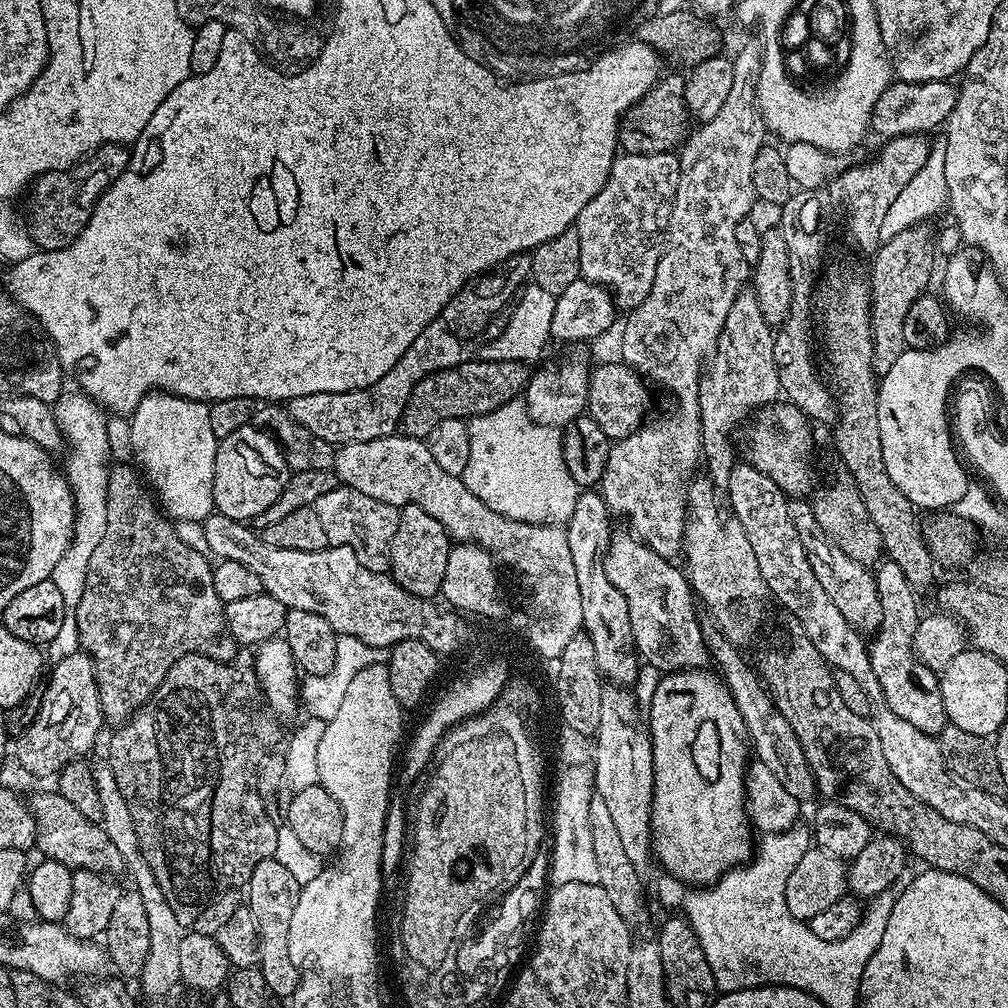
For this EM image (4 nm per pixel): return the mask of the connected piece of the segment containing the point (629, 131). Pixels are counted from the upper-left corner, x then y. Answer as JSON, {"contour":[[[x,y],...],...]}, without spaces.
{"contour":[[[661,75],[654,87],[624,112],[620,120],[618,144],[624,152],[654,154],[679,149],[689,135],[690,117],[684,98],[684,76]]]}

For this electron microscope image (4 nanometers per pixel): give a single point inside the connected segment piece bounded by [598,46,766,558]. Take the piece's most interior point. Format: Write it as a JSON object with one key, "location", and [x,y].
{"location":[668,338]}

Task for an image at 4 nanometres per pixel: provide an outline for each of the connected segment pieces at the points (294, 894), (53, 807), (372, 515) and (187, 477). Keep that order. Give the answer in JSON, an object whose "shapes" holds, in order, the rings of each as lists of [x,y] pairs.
{"shapes":[[[[274,858],[258,862],[250,874],[246,885],[246,907],[256,923],[258,942],[260,943],[260,963],[258,965],[262,978],[266,978],[266,986],[273,997],[290,998],[298,990],[300,975],[290,958],[290,922],[294,915],[294,906],[298,906],[301,885]]],[[[51,791],[40,792],[30,800],[36,823],[36,848],[41,852],[39,855],[81,872],[123,873],[125,866],[122,853],[114,846],[114,842],[110,842],[104,827],[97,821],[78,814],[78,810],[74,810],[74,806],[70,806],[70,802],[66,802],[59,791]]],[[[334,486],[326,494],[314,501],[314,507],[322,527],[326,530],[329,545],[350,546],[354,554],[358,554],[358,562],[375,572],[388,572],[390,568],[390,542],[394,542],[394,530],[398,530],[400,509],[386,502],[378,502],[378,498],[370,498],[370,494],[362,494],[353,488]]],[[[154,391],[149,392],[147,396],[142,398],[142,402],[138,402],[138,406],[135,410],[130,413],[130,419],[132,420],[128,424],[128,440],[132,443],[132,452],[136,455],[135,463],[139,465],[142,469],[144,467],[143,475],[146,477],[148,475],[147,483],[150,485],[152,483],[151,491],[155,493],[157,492],[158,495],[161,496],[159,507],[163,509],[165,513],[173,521],[180,521],[180,520],[192,520],[192,521],[199,521],[203,522],[207,516],[211,516],[214,509],[212,507],[212,478],[214,476],[214,458],[216,457],[216,446],[217,446],[217,438],[214,434],[214,430],[210,430],[210,410],[208,409],[208,404],[205,403],[203,400],[187,400],[186,398],[182,398],[181,396],[171,396],[168,392],[162,391]]]]}

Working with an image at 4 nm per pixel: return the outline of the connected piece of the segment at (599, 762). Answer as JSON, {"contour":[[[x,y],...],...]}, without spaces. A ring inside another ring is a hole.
{"contour":[[[605,683],[598,730],[594,737],[596,749],[592,752],[592,779],[594,792],[606,802],[610,818],[618,830],[626,858],[637,870],[644,870],[652,851],[652,791],[654,790],[654,750],[652,734],[642,719],[642,708],[636,705],[636,696],[628,686]]]}

